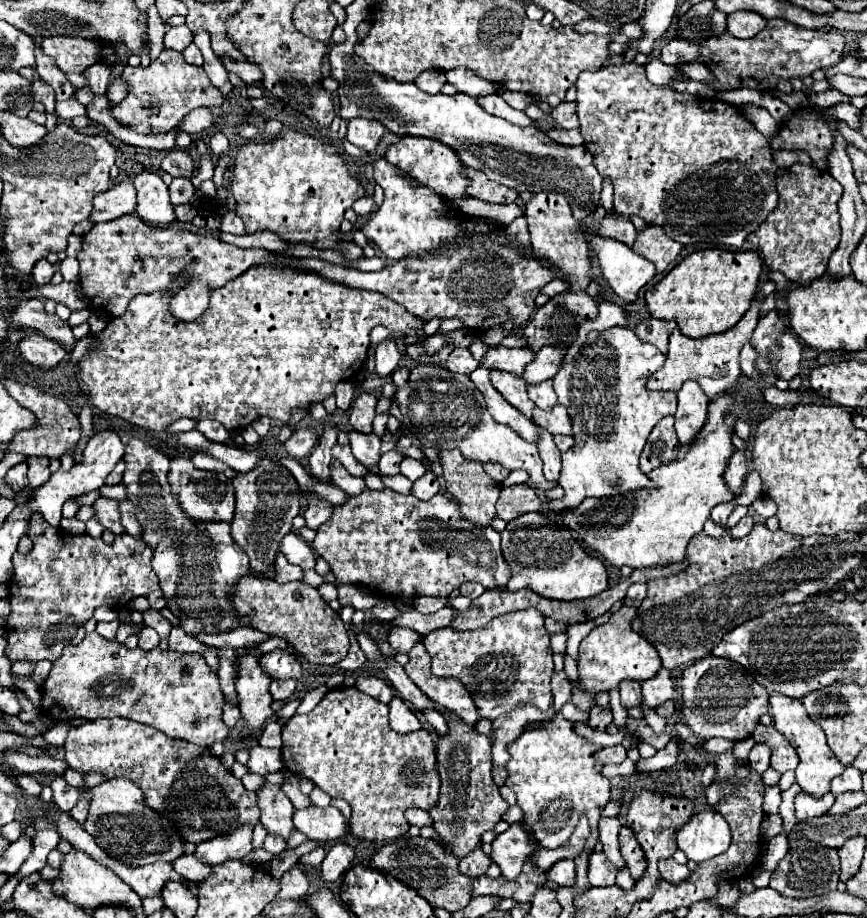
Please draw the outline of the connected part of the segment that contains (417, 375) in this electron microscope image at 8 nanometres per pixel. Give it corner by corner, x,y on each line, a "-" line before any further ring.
416,366
410,372
406,386
398,388
398,404
404,414
402,424
412,430
422,446
432,446
438,450
460,448
460,452
482,464
496,462
512,470
526,470
528,484
538,492
548,492
558,486
558,482
548,482
542,474
542,462
536,450
536,444
528,444
520,434
516,434
508,424
496,422
484,404
484,396
474,388
468,376
456,376
444,366

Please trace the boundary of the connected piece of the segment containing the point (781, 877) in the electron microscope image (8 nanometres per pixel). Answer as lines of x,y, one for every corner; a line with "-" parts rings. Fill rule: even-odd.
804,844
792,846
788,854
780,860
778,868
772,872
770,888
776,892
790,896
790,898
810,898
810,896
822,896
830,890
836,890
840,874
840,856
836,848
828,846
814,846
806,848

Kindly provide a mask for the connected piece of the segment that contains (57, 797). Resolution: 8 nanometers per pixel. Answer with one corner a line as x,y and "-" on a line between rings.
58,776
52,782
52,790
54,790
54,802
56,806
60,806
60,810
68,812
76,806
76,802
80,800
80,790
76,790
74,786
70,786
62,776

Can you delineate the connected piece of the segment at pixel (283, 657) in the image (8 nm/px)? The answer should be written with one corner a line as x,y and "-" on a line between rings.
272,650
268,654
260,656
260,668
272,678
272,680
288,680
288,678
300,678
302,666
296,660
296,654
286,650

